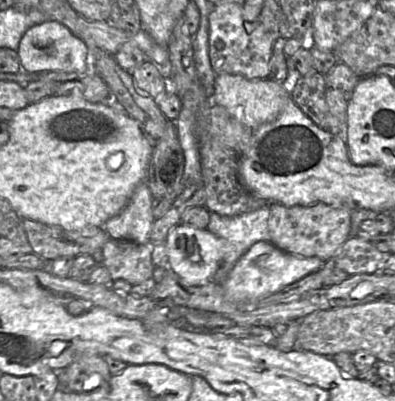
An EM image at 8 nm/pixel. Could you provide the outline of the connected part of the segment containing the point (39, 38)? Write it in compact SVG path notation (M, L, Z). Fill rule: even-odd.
M48 20L29 28L22 36L16 52L22 71L26 73L50 71L87 72L87 46L82 40L74 36L68 28L56 21Z

